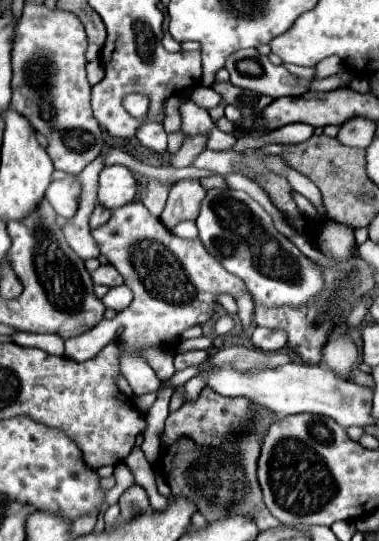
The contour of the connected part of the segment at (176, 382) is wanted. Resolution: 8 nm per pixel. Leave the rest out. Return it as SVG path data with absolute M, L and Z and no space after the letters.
M194 366L194 368L186 368L186 370L182 370L182 372L176 372L168 382L170 382L170 386L174 386L174 388L178 388L178 386L182 386L184 382L188 382L192 376L196 376L198 374L198 370L200 370L200 366Z

